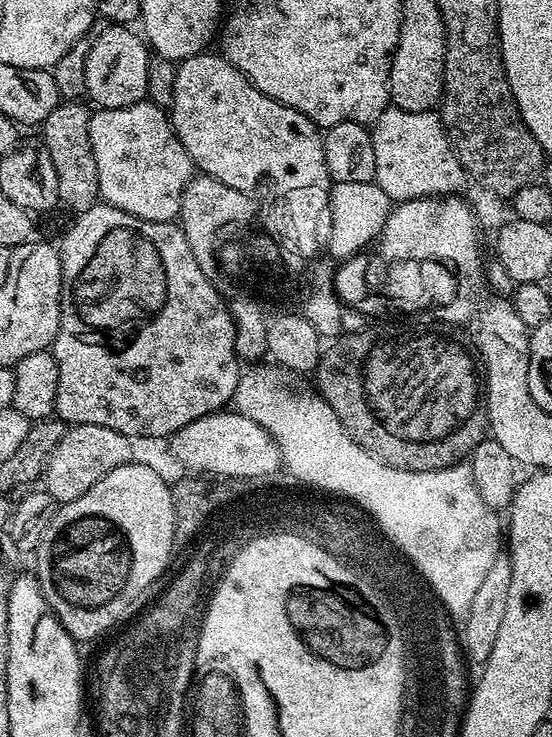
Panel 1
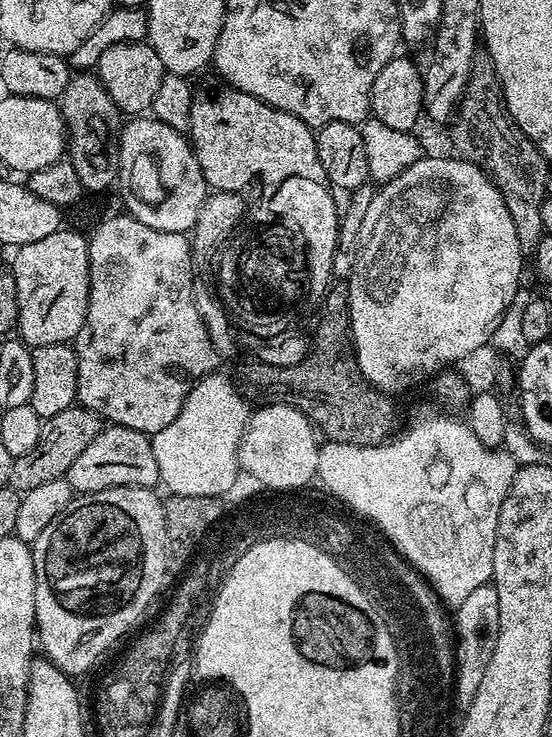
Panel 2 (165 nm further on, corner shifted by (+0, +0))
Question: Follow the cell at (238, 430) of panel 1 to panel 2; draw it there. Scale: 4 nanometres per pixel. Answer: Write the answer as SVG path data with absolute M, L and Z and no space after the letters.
M268 402L268 405L265 408L260 408L251 413L248 418L247 431L244 433L244 436L240 440L240 445L236 450L236 457L240 460L241 469L246 473L249 472L250 475L253 476L254 479L257 480L258 483L264 484L265 489L268 490L287 490L286 488L296 488L292 490L300 490L300 487L303 484L308 484L311 480L315 481L318 476L318 454L320 453L320 444L318 443L318 439L316 440L317 433L314 431L313 425L310 423L307 416L304 415L303 412L300 411L299 408L294 407L293 404L282 404L279 402Z

